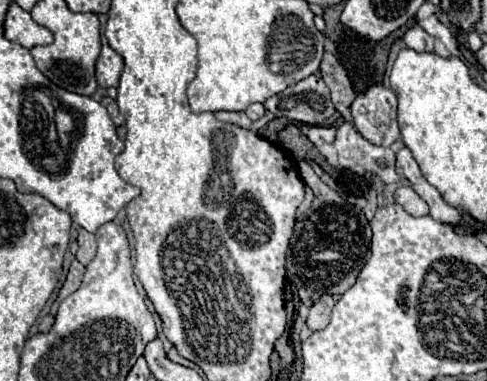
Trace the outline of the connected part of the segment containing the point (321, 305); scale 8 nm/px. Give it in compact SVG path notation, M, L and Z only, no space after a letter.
M322 295L322 297L310 307L308 327L310 327L312 331L324 329L324 327L330 323L330 313L332 313L334 303L336 303L336 301L334 301L332 295Z

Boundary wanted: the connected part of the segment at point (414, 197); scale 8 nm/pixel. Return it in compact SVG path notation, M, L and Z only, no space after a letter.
M398 187L394 193L394 199L400 207L404 207L404 211L408 211L414 217L422 217L428 215L428 205L426 201L412 189L412 187Z

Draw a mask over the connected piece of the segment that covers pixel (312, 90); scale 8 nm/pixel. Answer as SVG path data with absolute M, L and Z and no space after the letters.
M314 73L296 85L286 87L282 93L270 97L264 107L276 117L288 117L308 125L322 125L334 113L330 91L320 73Z

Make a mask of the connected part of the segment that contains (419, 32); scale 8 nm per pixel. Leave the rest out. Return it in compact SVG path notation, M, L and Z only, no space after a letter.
M418 25L410 27L406 33L404 33L404 43L406 47L414 49L414 51L434 51L434 39Z

